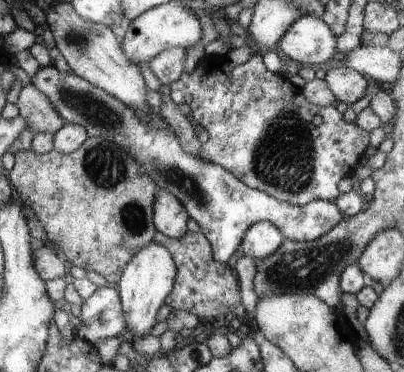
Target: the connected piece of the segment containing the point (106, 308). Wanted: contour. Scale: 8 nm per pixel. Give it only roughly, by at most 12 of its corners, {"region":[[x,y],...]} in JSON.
{"region":[[97,287],[77,337],[95,345],[126,331],[118,289]]}

